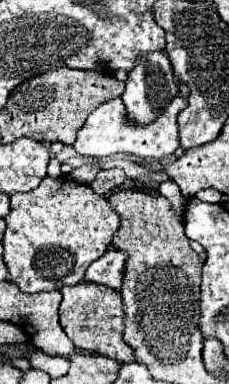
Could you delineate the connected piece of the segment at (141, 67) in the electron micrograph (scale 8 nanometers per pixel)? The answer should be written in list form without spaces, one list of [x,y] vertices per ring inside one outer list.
[[[150,51],[150,53],[142,55],[142,59],[134,65],[134,71],[128,73],[126,91],[122,95],[122,101],[126,105],[128,119],[138,125],[146,125],[158,117],[158,113],[172,101],[172,97],[176,93],[178,93],[178,79],[172,71],[172,65],[170,65],[166,53],[164,51]]]

